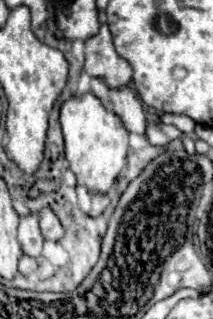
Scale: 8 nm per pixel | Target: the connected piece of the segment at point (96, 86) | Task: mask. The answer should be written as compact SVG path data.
M92 77L90 79L92 93L100 97L104 107L108 111L114 111L126 125L128 131L144 135L146 129L146 115L142 109L142 103L132 87L122 87L122 89L112 89L102 77Z

